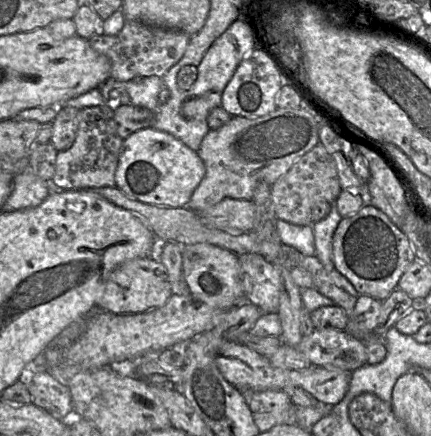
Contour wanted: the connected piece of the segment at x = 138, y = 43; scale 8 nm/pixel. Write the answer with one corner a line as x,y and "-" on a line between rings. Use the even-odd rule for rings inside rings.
126,19
124,27
118,34
94,36
88,41
96,52
109,59
111,63
109,79
118,83
134,78
164,75
182,58
190,36
180,31

